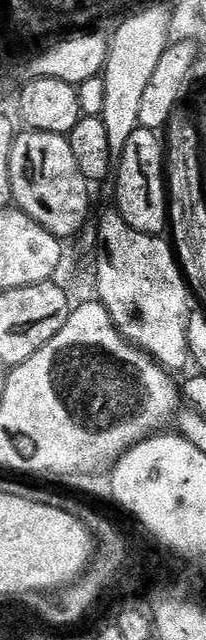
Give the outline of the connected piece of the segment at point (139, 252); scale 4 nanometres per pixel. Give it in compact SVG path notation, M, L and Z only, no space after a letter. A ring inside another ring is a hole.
M114 209L101 217L96 228L97 298L123 338L151 355L164 369L176 373L190 361L186 333L190 291L173 246L161 236L129 227Z

